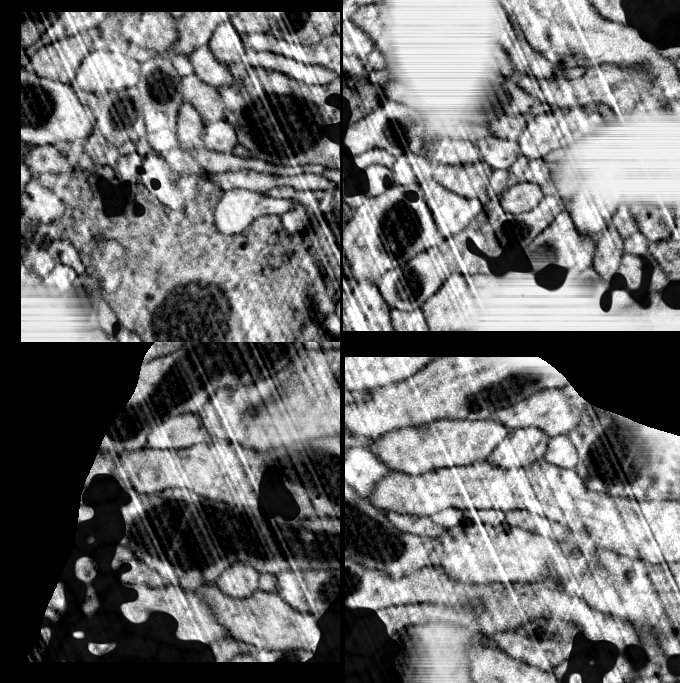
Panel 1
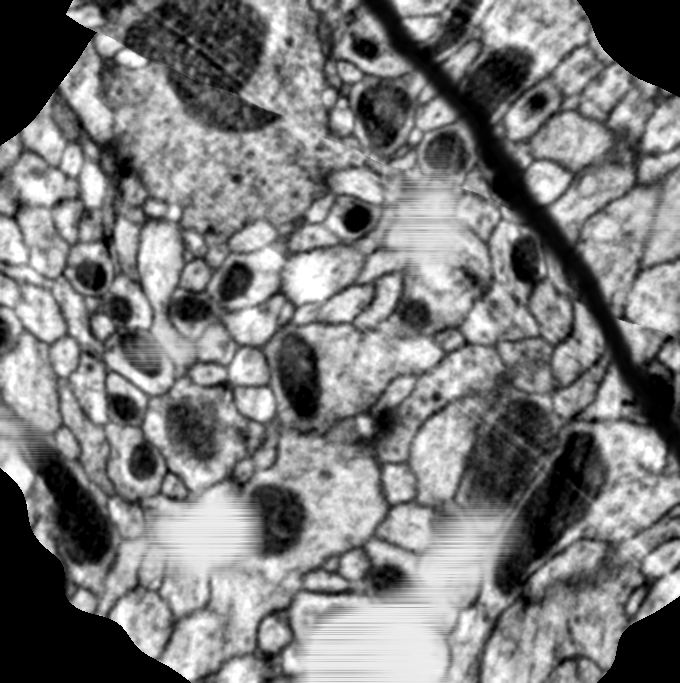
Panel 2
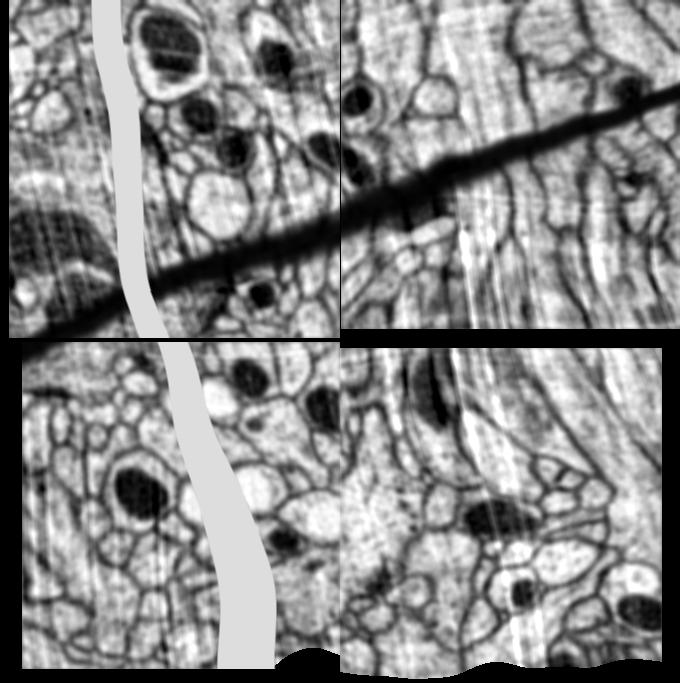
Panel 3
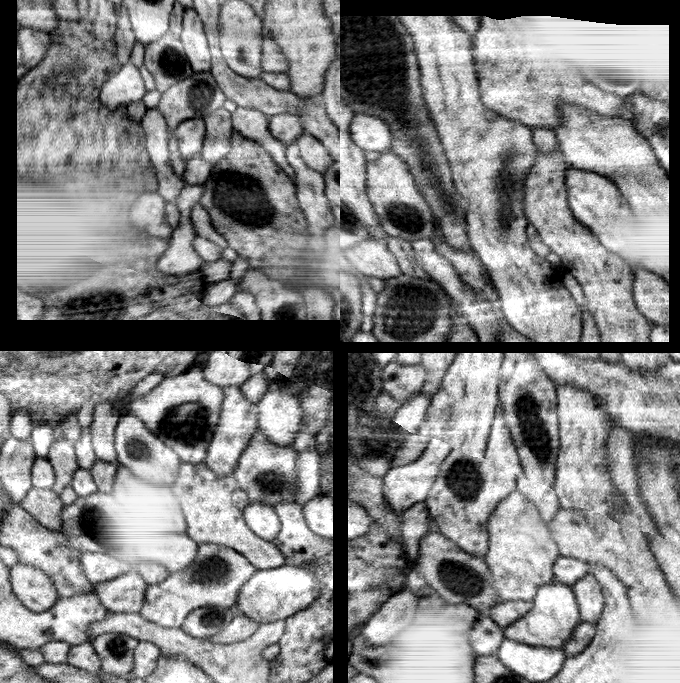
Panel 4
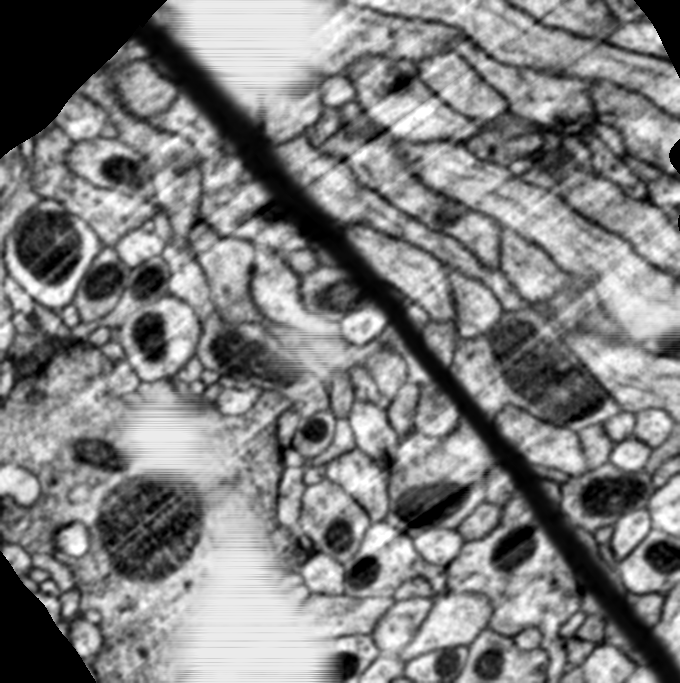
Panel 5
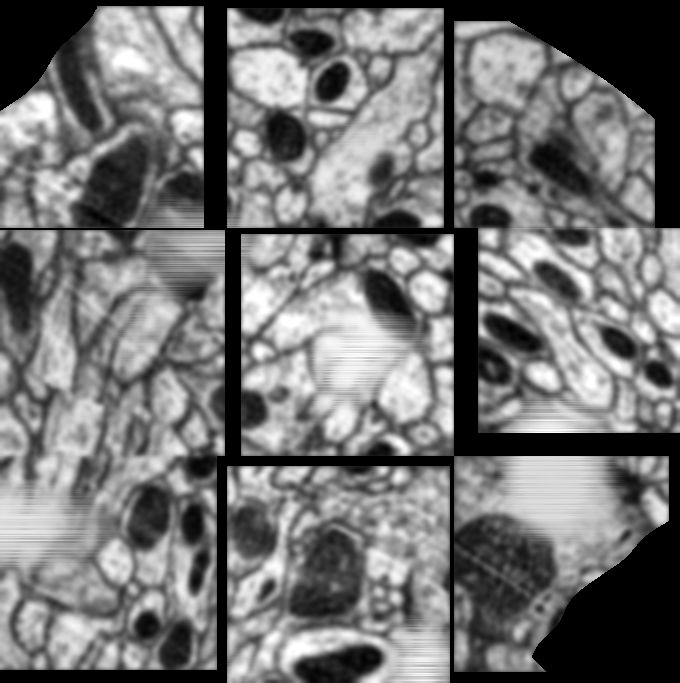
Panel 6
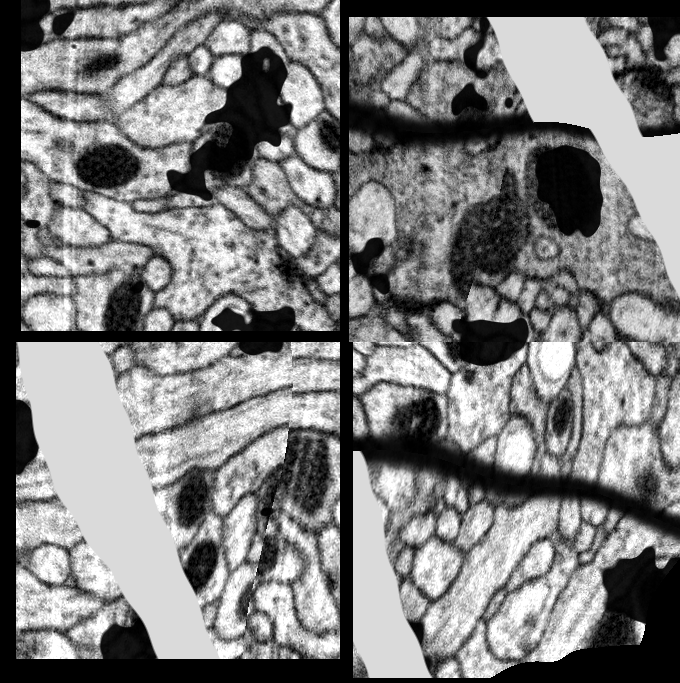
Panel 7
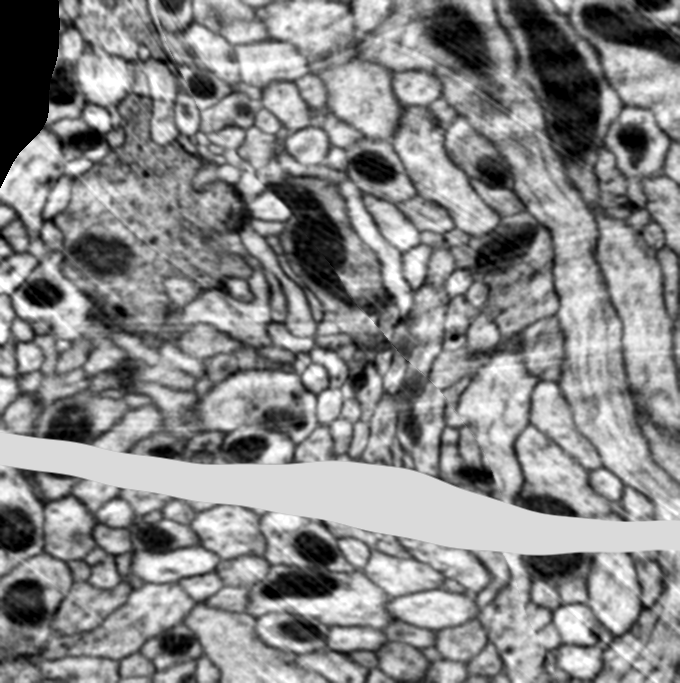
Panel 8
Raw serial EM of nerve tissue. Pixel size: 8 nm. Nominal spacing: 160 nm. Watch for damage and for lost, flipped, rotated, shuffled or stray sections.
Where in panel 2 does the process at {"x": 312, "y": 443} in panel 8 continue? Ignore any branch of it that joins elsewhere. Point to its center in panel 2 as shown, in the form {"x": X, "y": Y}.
{"x": 313, "y": 277}

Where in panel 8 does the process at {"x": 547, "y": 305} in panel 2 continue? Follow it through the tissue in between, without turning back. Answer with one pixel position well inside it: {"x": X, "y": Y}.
{"x": 429, "y": 216}

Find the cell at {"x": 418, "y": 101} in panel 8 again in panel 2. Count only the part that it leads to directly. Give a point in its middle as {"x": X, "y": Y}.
{"x": 546, "y": 186}

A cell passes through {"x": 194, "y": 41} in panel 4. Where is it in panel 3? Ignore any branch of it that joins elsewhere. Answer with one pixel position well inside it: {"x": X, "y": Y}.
{"x": 241, "y": 110}

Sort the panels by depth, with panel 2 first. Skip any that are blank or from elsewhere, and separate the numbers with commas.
2, 6, 5, 3, 7, 4, 1, 8

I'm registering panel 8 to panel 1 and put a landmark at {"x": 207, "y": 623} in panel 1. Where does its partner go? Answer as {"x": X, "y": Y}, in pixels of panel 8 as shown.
{"x": 364, "y": 91}

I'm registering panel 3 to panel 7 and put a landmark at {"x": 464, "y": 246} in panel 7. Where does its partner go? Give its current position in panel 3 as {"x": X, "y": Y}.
{"x": 46, "y": 212}

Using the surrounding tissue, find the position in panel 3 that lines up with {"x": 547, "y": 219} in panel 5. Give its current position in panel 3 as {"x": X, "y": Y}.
{"x": 608, "y": 230}

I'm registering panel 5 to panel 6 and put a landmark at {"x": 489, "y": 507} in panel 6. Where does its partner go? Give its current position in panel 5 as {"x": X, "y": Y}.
{"x": 211, "y": 528}

